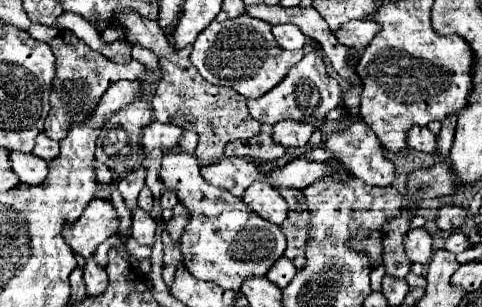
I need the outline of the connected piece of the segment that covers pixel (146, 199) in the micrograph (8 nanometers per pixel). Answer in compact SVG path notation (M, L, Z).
M148 186L142 188L142 192L140 192L140 196L138 196L138 206L140 206L144 212L150 212L150 210L152 210L152 206L154 206L154 196L152 196L152 192L150 192Z

